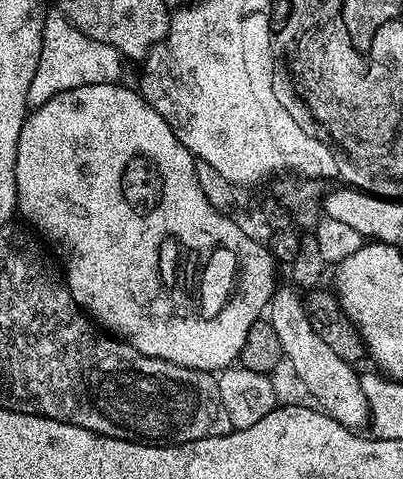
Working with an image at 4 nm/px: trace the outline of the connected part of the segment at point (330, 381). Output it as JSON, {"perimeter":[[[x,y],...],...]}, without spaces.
{"perimeter":[[[279,285],[270,297],[268,321],[276,328],[276,336],[280,339],[280,348],[285,365],[290,365],[298,382],[310,393],[309,401],[323,414],[332,420],[344,424],[349,430],[361,431],[370,421],[368,400],[364,400],[362,380],[351,363],[340,360],[316,332],[312,332],[312,324],[308,320],[305,301],[293,285]]]}

